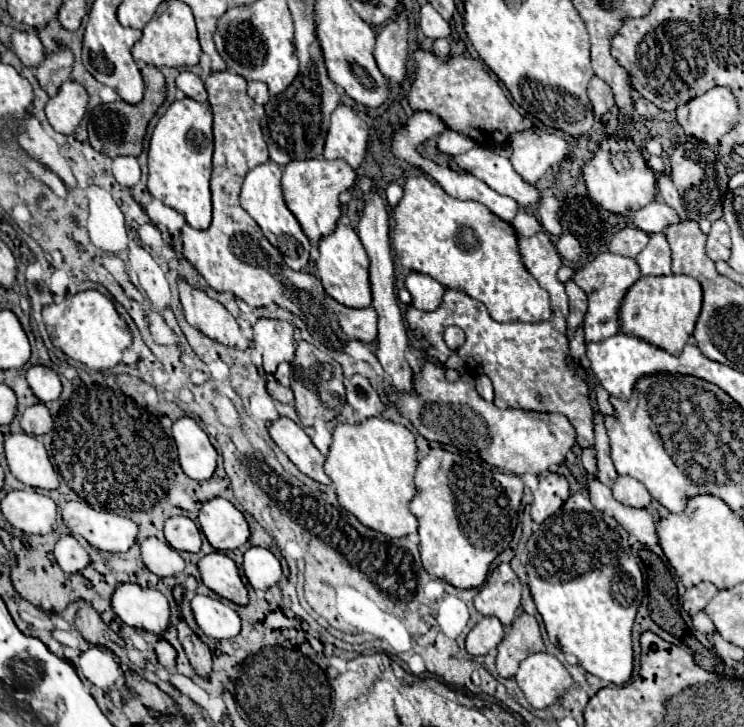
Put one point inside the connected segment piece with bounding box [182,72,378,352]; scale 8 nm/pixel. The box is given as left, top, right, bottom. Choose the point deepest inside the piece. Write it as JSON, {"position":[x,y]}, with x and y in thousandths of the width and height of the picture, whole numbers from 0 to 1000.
{"position":[313,349]}

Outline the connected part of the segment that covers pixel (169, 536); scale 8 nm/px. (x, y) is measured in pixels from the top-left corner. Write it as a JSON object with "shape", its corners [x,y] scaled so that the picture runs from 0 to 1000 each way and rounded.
{"shape":[[[231,710],[220,721],[220,737],[226,748],[237,757],[250,757],[250,759],[266,759],[272,748],[272,737],[266,724],[253,713],[253,710]]]}

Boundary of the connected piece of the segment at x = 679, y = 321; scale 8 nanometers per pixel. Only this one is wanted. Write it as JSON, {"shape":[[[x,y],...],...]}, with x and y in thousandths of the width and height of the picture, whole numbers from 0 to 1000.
{"shape":[[[863,380],[844,396],[831,426],[833,457],[855,462],[876,476],[884,476],[903,490],[911,490],[933,457],[944,426],[944,393],[927,380]]]}

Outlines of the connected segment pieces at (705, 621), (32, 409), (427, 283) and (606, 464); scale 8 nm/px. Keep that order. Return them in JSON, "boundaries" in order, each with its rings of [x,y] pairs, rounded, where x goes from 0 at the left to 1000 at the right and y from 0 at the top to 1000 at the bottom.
{"boundaries":[[[[946,839],[938,842],[938,845],[930,850],[930,856],[933,856],[935,867],[941,867],[941,869],[946,869],[946,872],[957,872],[957,869],[960,869],[960,858],[957,858],[954,847],[952,847]]],[[[51,553],[32,564],[32,569],[27,572],[27,586],[35,597],[48,597],[48,600],[62,597],[70,591],[70,572],[65,561],[56,553]]],[[[554,374],[546,382],[546,396],[554,404],[554,421],[565,426],[586,426],[597,407],[597,393],[573,377]]],[[[801,569],[798,572],[798,594],[801,594],[801,655],[809,666],[815,669],[823,669],[823,663],[828,660],[828,646],[825,646],[825,638],[823,633],[817,630],[817,600],[815,600],[815,589],[809,583],[809,575]]]]}

